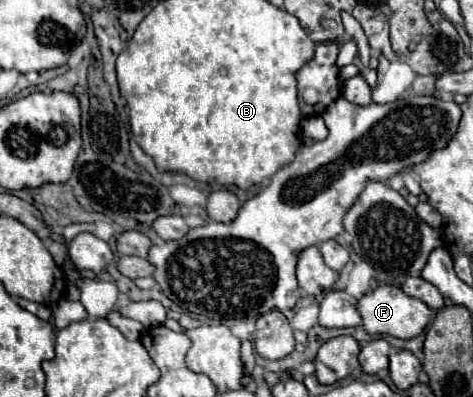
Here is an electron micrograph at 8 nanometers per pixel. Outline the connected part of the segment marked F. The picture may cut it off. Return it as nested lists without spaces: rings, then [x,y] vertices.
[[[381,285],[375,291],[367,293],[363,299],[359,299],[357,311],[363,319],[363,329],[367,333],[391,335],[391,337],[399,337],[399,339],[413,339],[419,333],[423,333],[423,329],[429,323],[429,313],[431,313],[431,309],[425,303],[405,295],[399,287],[391,287],[391,285]]]

